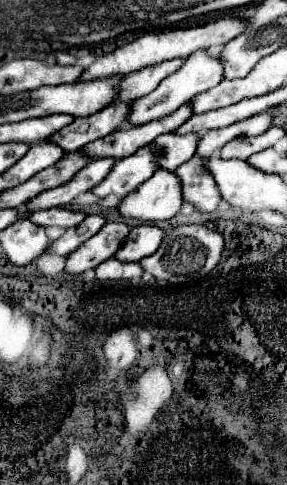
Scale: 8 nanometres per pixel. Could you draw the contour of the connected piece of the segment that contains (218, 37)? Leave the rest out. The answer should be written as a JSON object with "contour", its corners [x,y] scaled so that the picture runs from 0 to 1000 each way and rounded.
{"contour":[[[777,35],[777,39],[735,43],[721,52],[672,56],[672,60],[617,60],[617,64],[582,64],[582,68],[512,68],[512,72],[491,72],[484,80],[470,80],[463,89],[429,93],[429,97],[401,101],[394,109],[352,118],[345,126],[331,126],[317,138],[296,142],[282,163],[289,167],[303,167],[303,163],[352,163],[352,159],[401,155],[401,151],[449,155],[449,151],[463,151],[477,142],[498,142],[498,138],[526,134],[526,130],[561,130],[561,126],[610,122],[610,118],[652,122],[686,101],[756,101],[756,97],[777,97],[791,85],[819,80],[826,72],[840,72],[861,56],[868,56],[868,43],[854,43],[840,35]]]}

